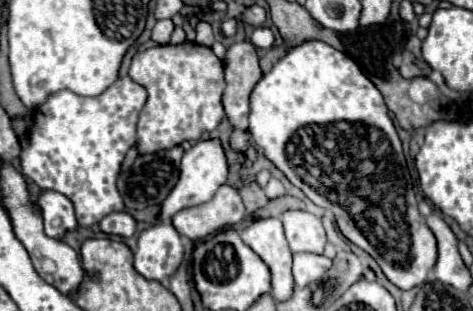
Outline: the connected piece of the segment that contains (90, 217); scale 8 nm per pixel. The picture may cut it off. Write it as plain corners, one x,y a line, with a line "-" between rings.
129,76
117,78
103,94
93,98
77,96
69,90
53,92
41,106
33,110
33,122
29,128
29,146
21,150
19,162
23,176
31,178
43,190
55,190
65,194
75,208
75,216
79,226
89,228
99,224
103,216
115,210
123,210
123,198
115,186
123,158
127,150
135,144
135,126
141,108
145,106
147,92
141,84
133,82

